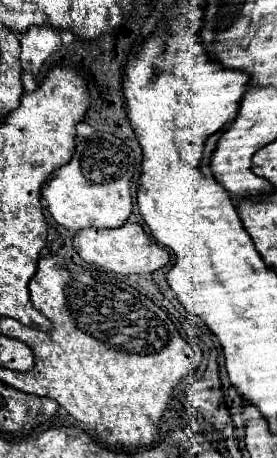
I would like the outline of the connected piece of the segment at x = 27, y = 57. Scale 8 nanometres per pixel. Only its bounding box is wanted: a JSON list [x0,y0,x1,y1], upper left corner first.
[20,25,60,73]

